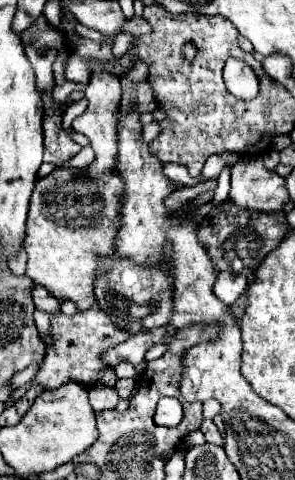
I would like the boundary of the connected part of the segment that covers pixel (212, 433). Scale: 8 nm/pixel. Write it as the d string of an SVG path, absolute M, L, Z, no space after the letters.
M203 420L203 424L201 424L201 432L205 434L207 442L217 444L217 446L223 446L223 438L221 438L221 434L219 434L217 426L213 424L213 420Z

